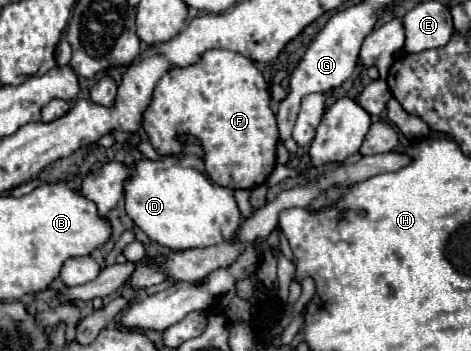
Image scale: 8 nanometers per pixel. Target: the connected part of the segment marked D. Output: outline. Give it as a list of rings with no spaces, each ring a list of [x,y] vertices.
[[[187,139],[187,149],[181,153],[183,157],[163,157],[159,161],[137,161],[135,175],[125,181],[125,209],[133,223],[145,231],[145,235],[173,251],[197,249],[207,245],[219,245],[221,241],[231,241],[235,237],[235,229],[241,225],[241,213],[235,201],[235,193],[231,189],[215,185],[203,171],[203,163],[199,159],[201,147],[195,139]]]

